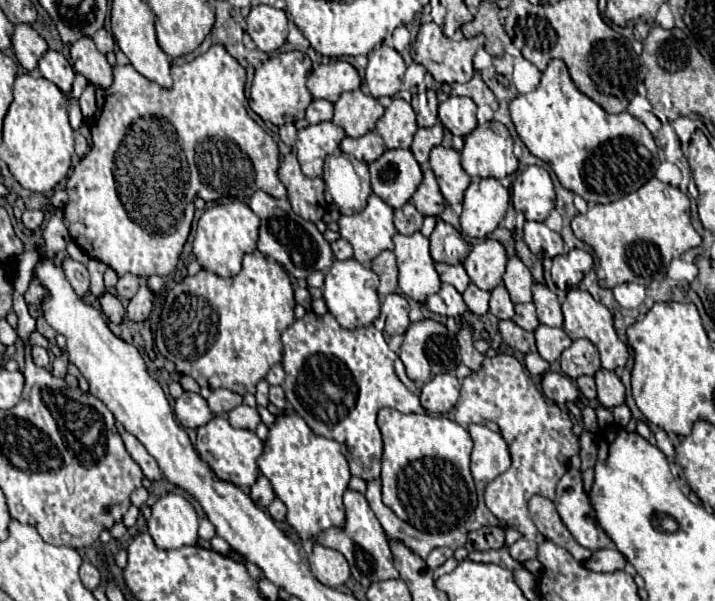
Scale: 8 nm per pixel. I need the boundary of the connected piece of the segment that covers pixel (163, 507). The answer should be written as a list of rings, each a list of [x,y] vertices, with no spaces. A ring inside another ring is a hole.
[[[166,494],[152,506],[150,536],[162,550],[194,546],[198,542],[198,514],[180,494]]]

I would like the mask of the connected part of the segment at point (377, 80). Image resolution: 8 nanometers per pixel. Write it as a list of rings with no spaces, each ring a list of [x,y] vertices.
[[[392,46],[374,48],[368,54],[366,66],[366,86],[374,98],[394,96],[402,86],[402,76],[406,72],[406,64],[402,56]]]

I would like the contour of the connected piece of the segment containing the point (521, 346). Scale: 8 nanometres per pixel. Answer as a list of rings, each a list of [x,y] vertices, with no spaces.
[[[500,320],[498,324],[500,328],[500,336],[502,340],[514,348],[516,352],[528,354],[528,352],[536,352],[536,342],[534,342],[534,334],[528,330],[522,330],[518,324],[514,324],[512,320]]]

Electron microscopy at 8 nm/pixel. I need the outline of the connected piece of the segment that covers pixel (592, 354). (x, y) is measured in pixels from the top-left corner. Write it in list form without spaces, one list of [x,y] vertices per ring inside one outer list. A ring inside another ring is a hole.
[[[582,338],[582,340],[574,340],[570,348],[566,348],[560,356],[560,366],[562,372],[568,374],[572,380],[576,380],[582,374],[594,376],[600,370],[600,356],[596,346]]]

